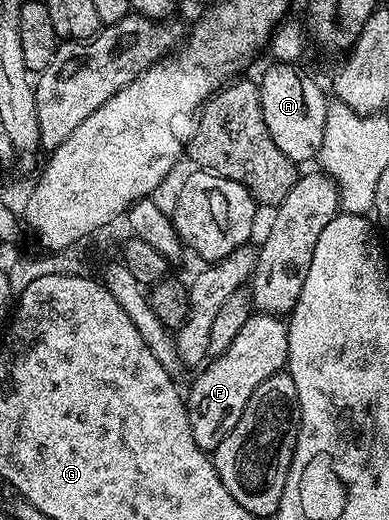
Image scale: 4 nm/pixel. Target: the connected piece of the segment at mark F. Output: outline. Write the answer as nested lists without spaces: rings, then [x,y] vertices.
[[[255,313],[248,321],[244,321],[244,329],[240,329],[240,333],[236,333],[236,341],[232,341],[232,345],[228,345],[228,349],[224,349],[224,353],[213,356],[201,368],[197,372],[199,375],[195,377],[194,384],[190,387],[190,392],[188,390],[185,392],[186,412],[188,421],[192,425],[192,437],[196,441],[196,445],[200,445],[202,451],[213,452],[214,448],[220,445],[220,441],[224,441],[224,437],[228,437],[228,433],[232,433],[232,429],[236,429],[236,421],[240,421],[240,417],[244,413],[244,405],[248,405],[248,397],[252,397],[256,385],[260,385],[260,381],[283,370],[287,366],[289,358],[288,323],[285,318]]]

